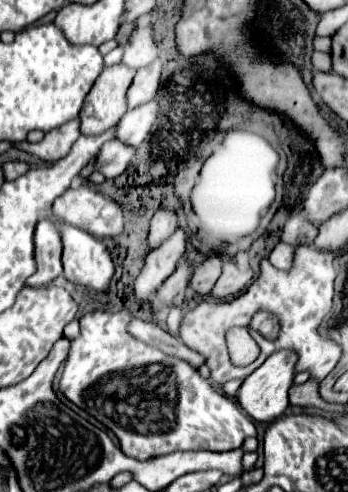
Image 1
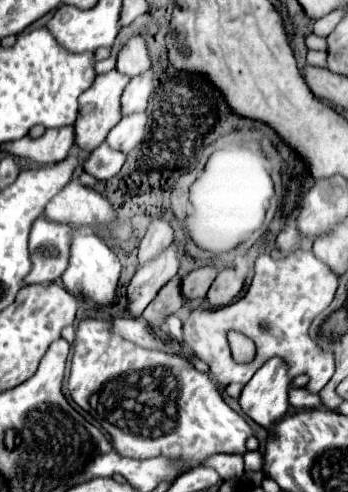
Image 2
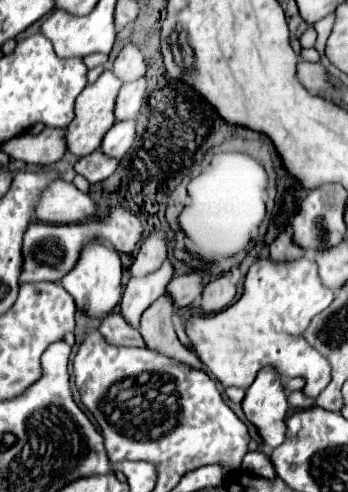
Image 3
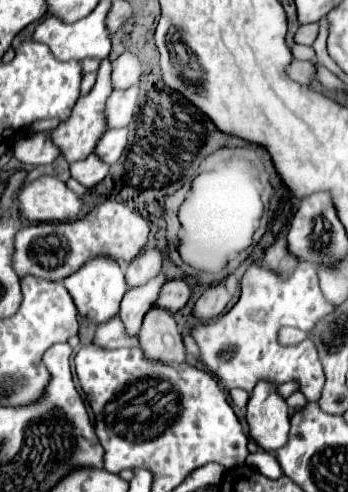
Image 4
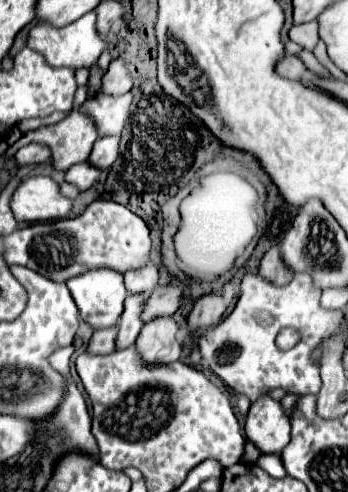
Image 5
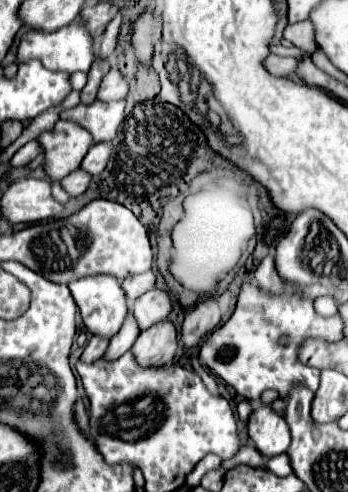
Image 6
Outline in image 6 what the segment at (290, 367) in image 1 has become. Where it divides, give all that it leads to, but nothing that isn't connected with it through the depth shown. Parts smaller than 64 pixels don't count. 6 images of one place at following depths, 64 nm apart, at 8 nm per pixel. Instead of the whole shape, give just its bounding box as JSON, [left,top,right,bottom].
[248,404,290,456]

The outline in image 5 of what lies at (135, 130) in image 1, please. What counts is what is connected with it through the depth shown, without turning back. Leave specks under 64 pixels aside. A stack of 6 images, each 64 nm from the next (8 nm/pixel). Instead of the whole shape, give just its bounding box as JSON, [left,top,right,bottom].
[88,136,120,170]

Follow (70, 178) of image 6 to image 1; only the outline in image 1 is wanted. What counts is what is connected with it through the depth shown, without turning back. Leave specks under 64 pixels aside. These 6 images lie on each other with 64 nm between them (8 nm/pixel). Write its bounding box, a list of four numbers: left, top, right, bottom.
[94,140,136,178]

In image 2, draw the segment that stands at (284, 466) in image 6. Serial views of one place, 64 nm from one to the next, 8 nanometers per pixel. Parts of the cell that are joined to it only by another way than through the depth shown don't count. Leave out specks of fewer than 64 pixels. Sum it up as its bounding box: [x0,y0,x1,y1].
[244,452,264,472]

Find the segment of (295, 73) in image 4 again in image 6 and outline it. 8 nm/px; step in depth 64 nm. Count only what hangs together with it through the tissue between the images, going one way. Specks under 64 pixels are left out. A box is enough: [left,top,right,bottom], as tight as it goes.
[264,54,298,76]

